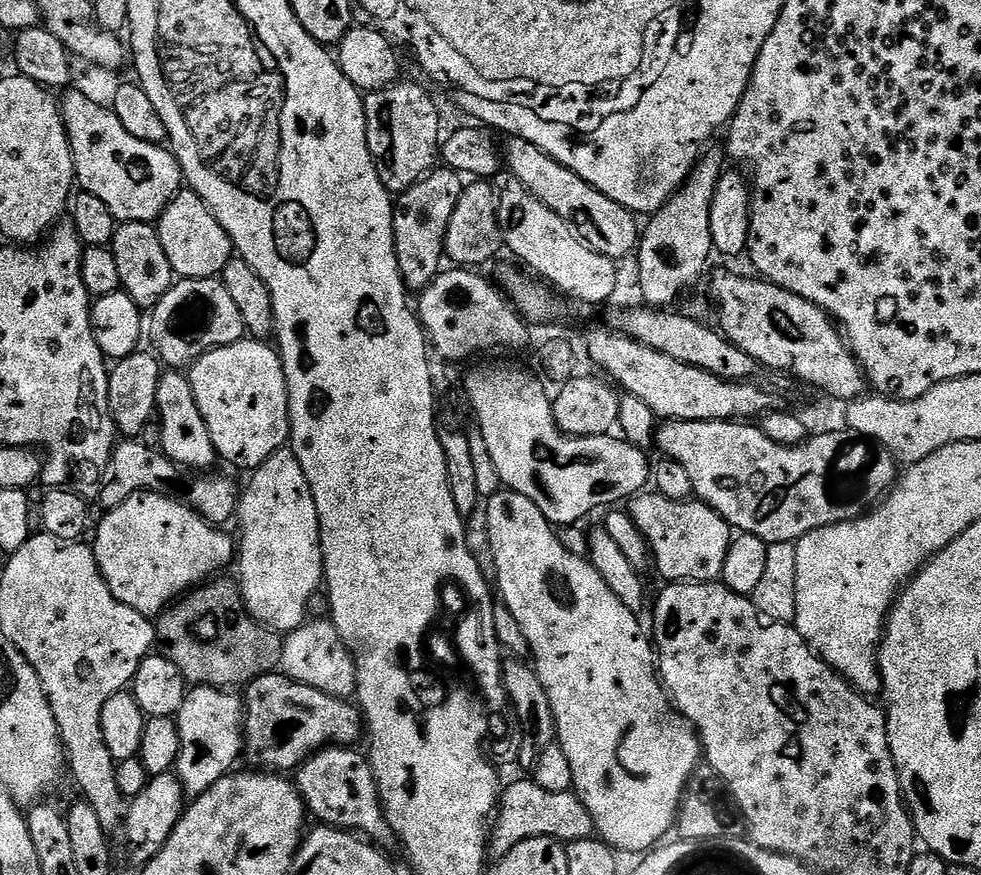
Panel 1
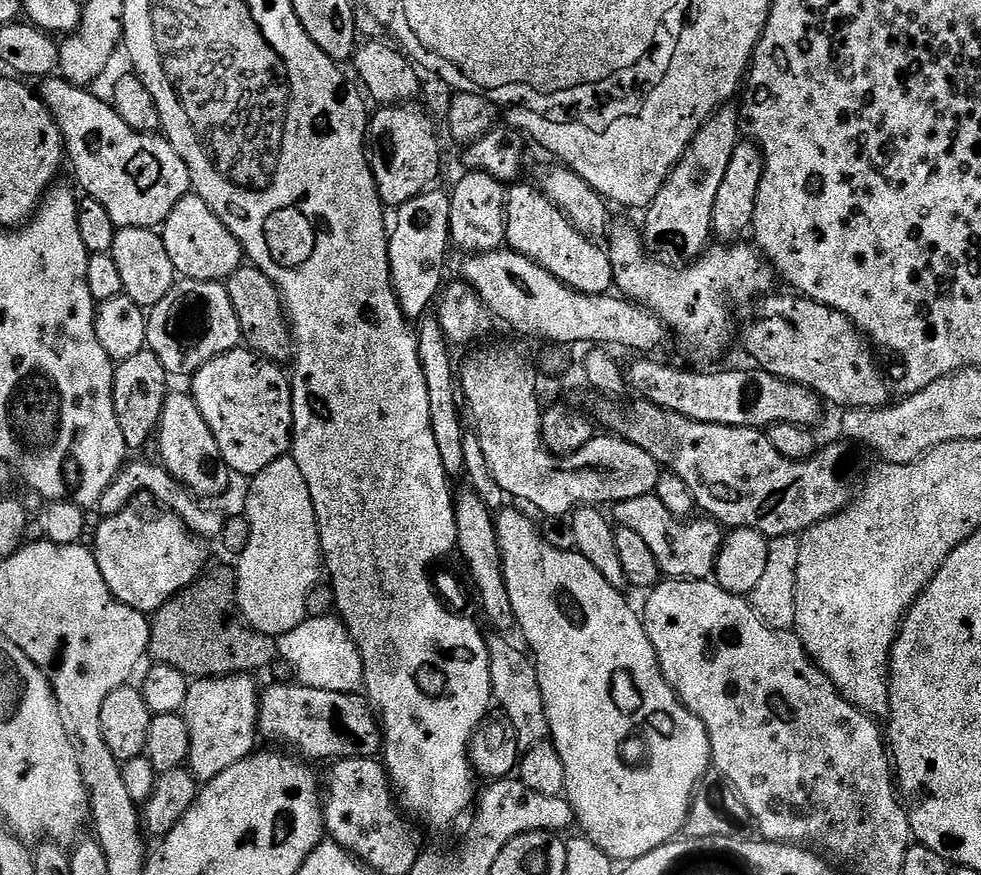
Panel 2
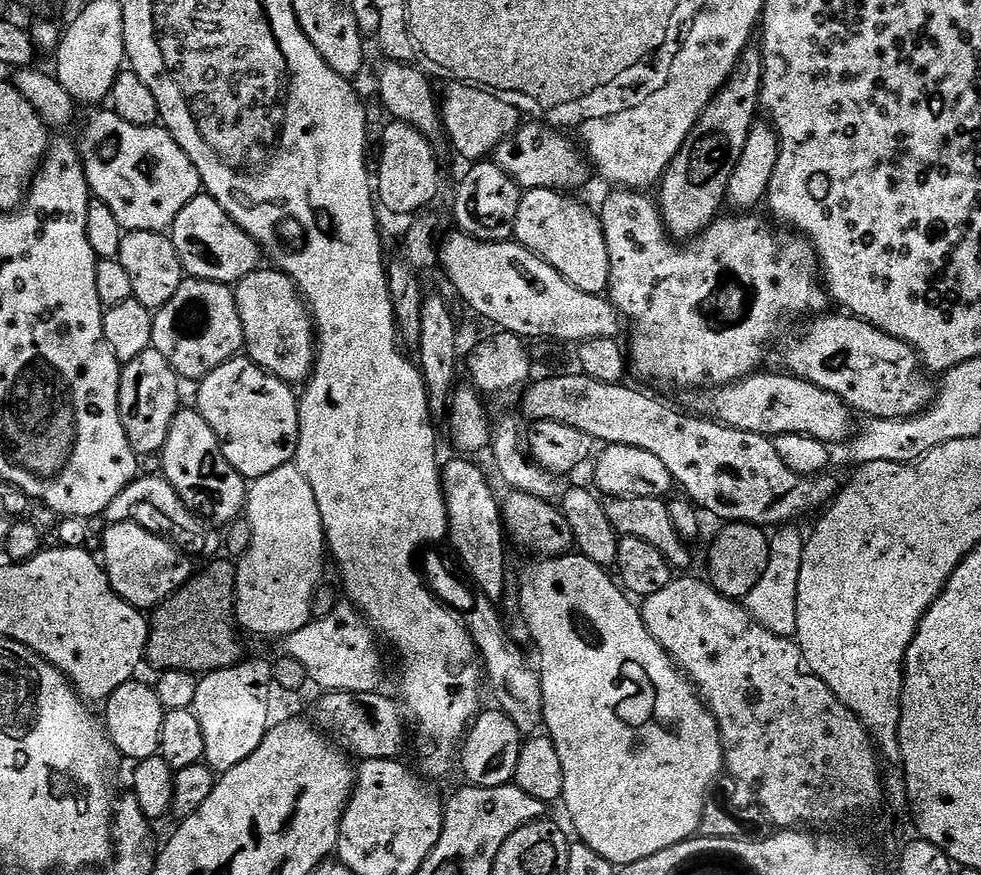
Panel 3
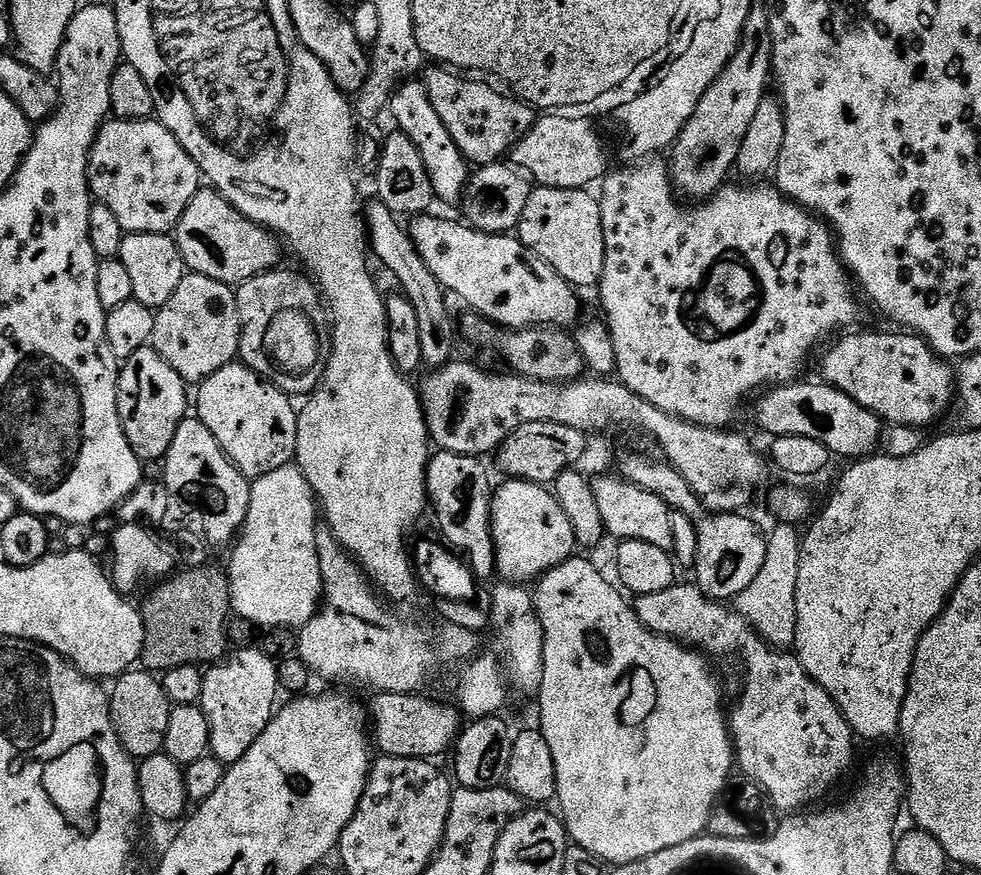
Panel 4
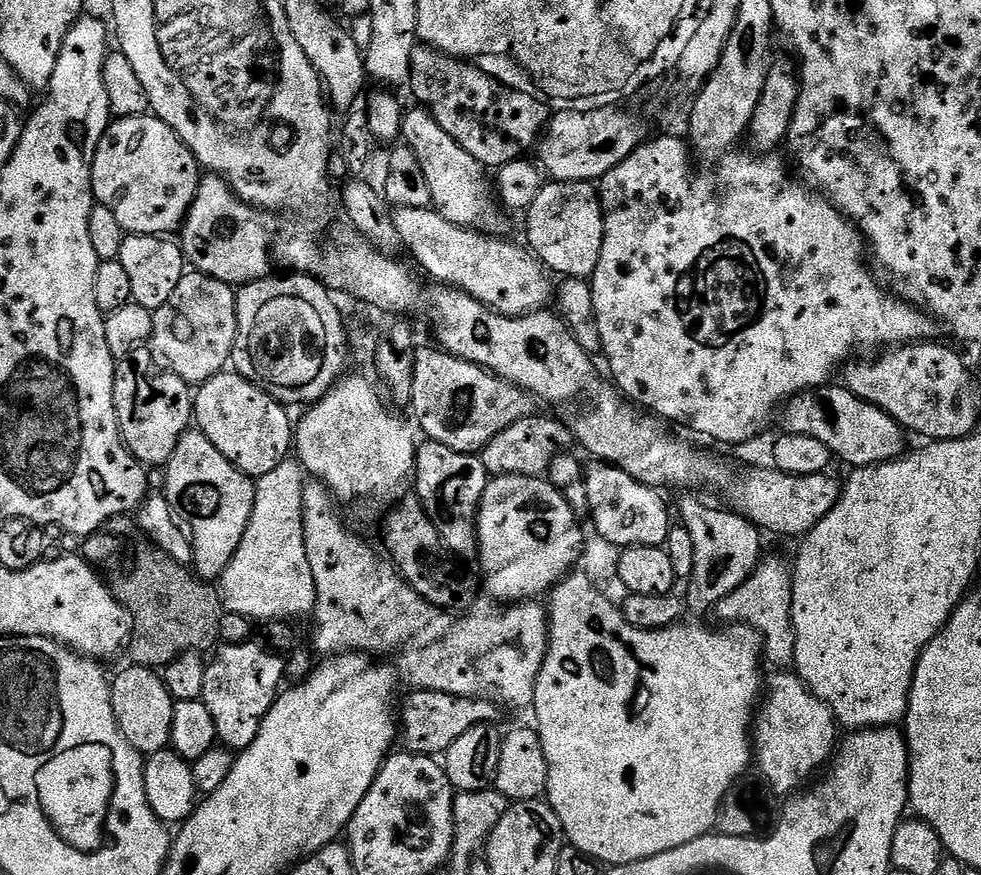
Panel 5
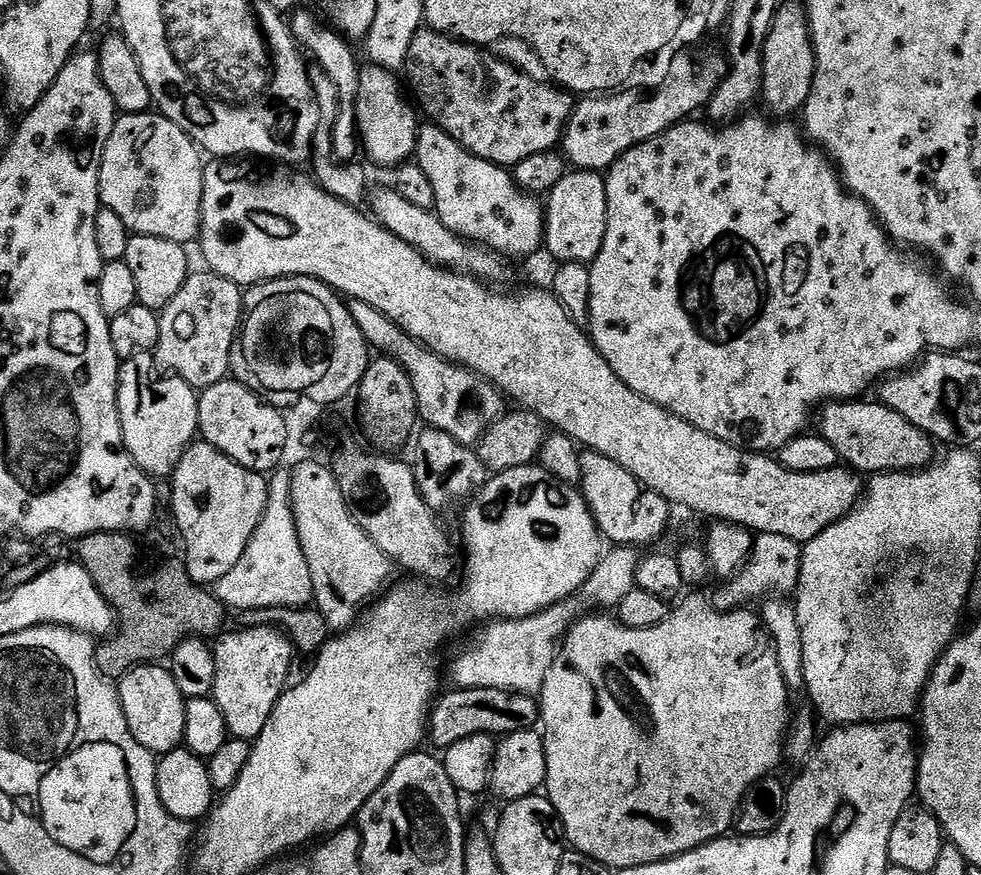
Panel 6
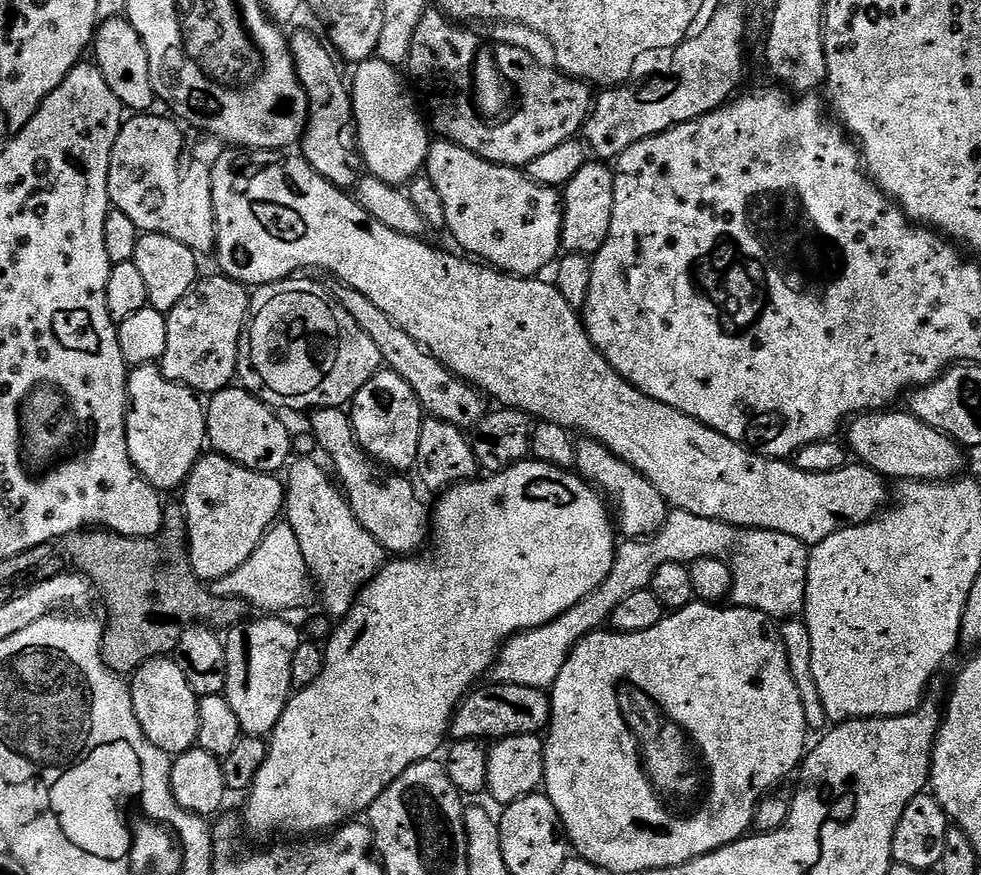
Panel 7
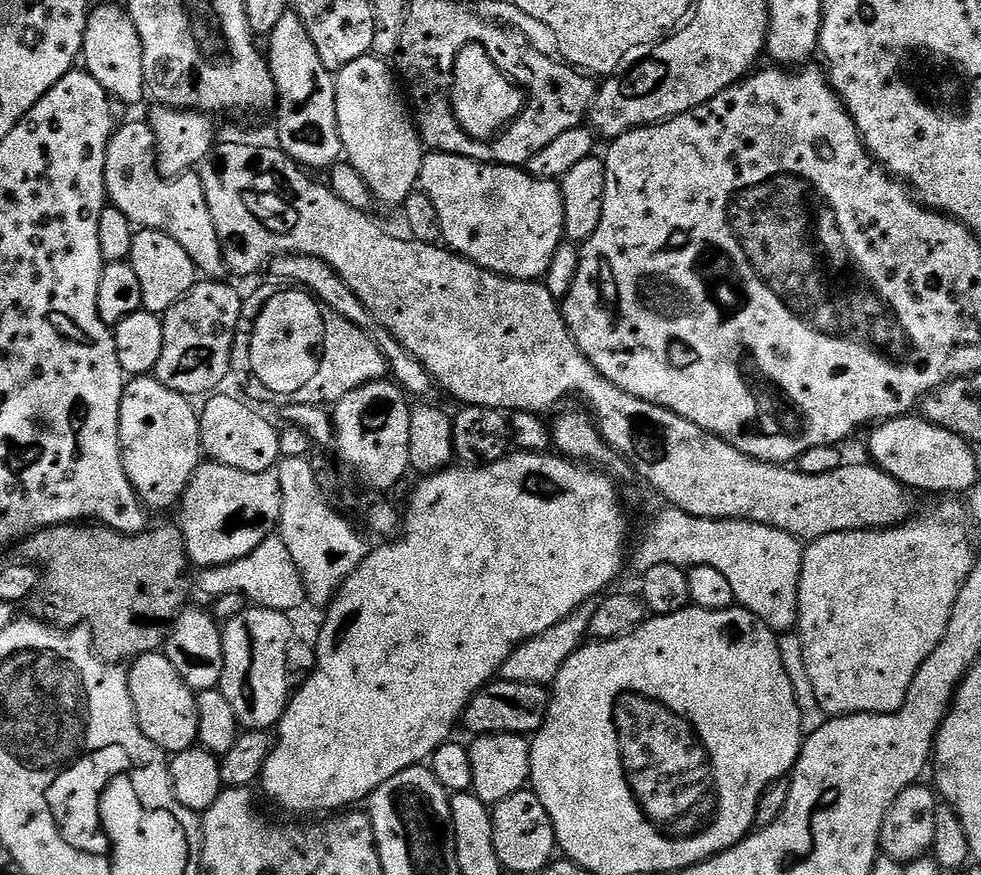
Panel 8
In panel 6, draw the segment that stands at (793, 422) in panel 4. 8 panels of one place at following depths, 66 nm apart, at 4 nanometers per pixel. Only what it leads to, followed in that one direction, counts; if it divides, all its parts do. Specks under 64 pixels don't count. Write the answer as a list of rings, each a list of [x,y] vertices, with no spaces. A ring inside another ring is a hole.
[[[859,399],[833,400],[819,409],[818,435],[834,446],[837,457],[849,469],[857,473],[879,474],[881,472],[914,472],[933,463],[934,441],[918,426],[906,422],[902,414],[890,410],[882,402],[860,404]]]

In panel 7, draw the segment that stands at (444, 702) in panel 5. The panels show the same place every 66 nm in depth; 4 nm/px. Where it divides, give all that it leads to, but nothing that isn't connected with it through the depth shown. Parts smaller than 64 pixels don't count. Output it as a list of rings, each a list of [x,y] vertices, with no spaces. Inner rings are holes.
[[[489,683],[489,688],[476,686],[468,695],[456,705],[450,717],[450,736],[453,741],[470,740],[484,742],[489,736],[489,741],[505,740],[508,736],[531,736],[540,734],[548,727],[549,697],[539,688],[530,686],[514,686],[513,684]]]

